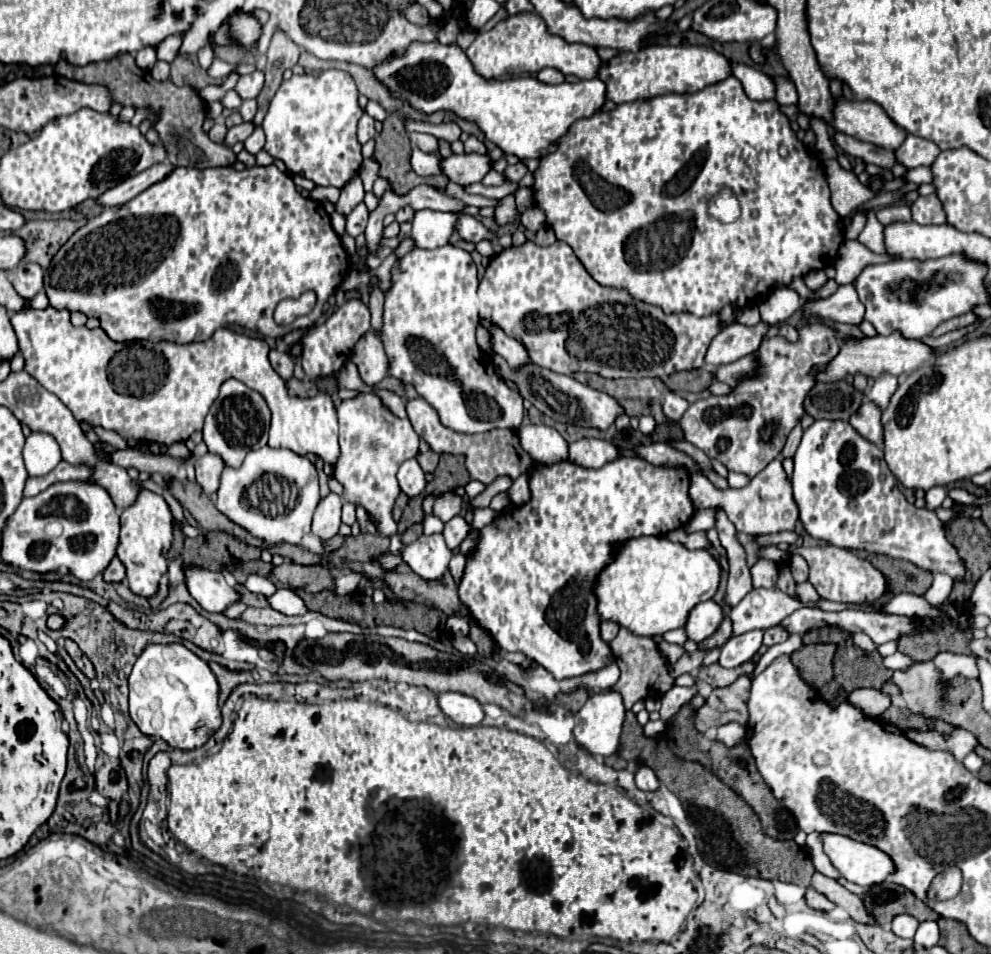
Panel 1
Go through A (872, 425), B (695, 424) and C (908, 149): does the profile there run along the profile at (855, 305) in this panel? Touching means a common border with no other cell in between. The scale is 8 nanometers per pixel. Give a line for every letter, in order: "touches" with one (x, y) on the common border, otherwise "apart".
A: apart
B: touches (816, 319)
C: apart

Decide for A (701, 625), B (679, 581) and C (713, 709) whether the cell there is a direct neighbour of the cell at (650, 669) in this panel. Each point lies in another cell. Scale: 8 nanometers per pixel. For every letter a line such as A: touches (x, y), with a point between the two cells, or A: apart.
A: apart
B: touches (635, 633)
C: apart

